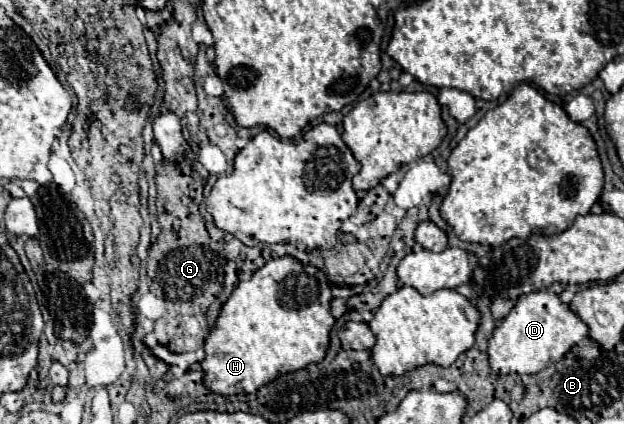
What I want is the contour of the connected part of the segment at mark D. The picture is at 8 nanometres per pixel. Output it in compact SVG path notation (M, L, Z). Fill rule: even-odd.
M537 290L521 296L515 304L515 308L507 314L507 318L501 320L501 324L493 330L493 336L489 338L489 364L495 374L537 374L539 370L547 368L549 364L561 360L579 340L583 340L589 334L587 324L575 316L575 312L569 308L569 304L563 304L561 298L551 290Z

